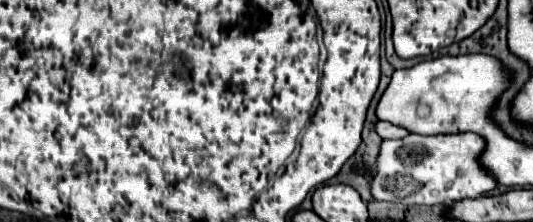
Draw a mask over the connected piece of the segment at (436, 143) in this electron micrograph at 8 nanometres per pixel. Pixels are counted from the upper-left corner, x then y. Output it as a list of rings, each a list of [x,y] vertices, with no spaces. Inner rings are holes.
[[[457,133],[457,135],[407,135],[397,141],[383,141],[377,155],[377,171],[371,181],[371,197],[375,201],[395,201],[403,205],[449,205],[459,199],[481,197],[487,191],[493,191],[497,183],[485,175],[477,159],[483,149],[483,139],[475,133]]]

